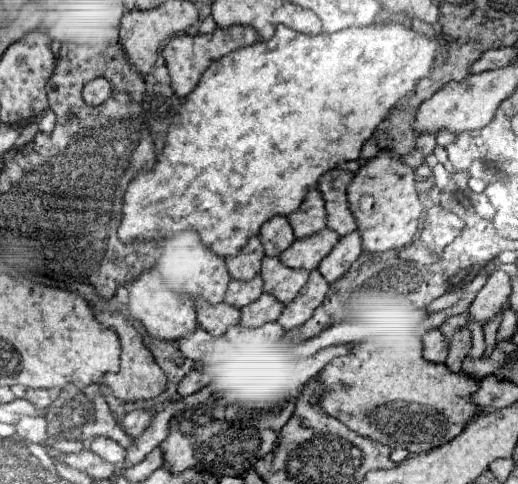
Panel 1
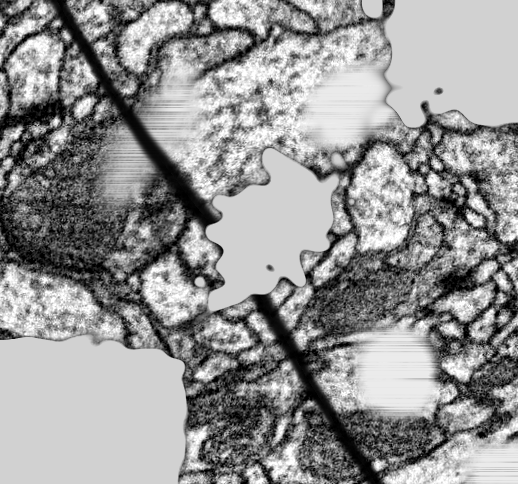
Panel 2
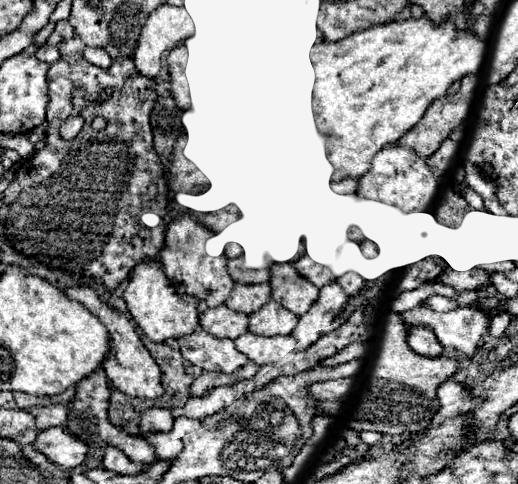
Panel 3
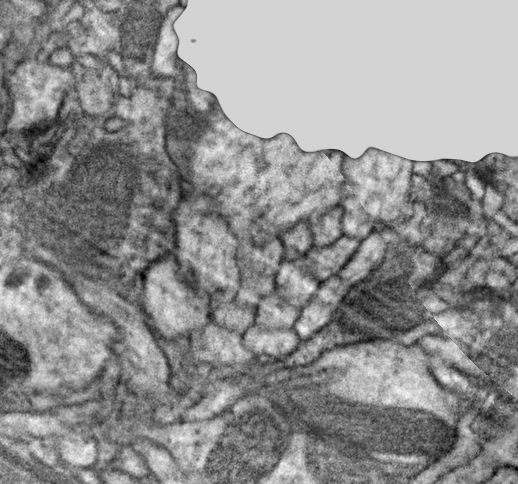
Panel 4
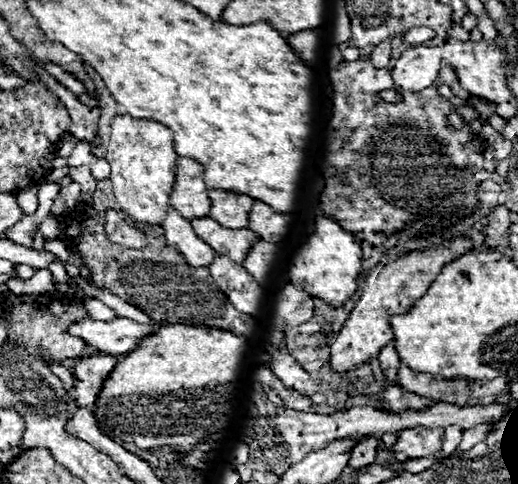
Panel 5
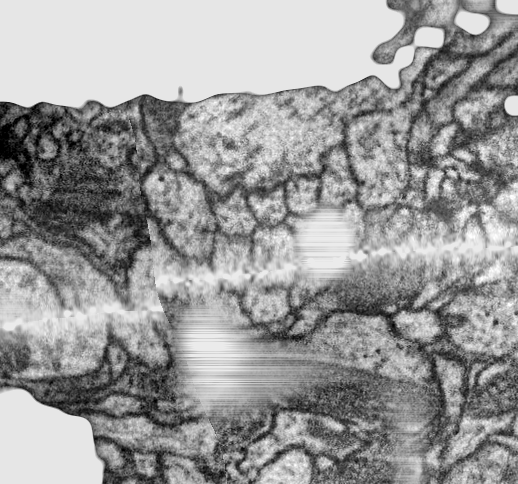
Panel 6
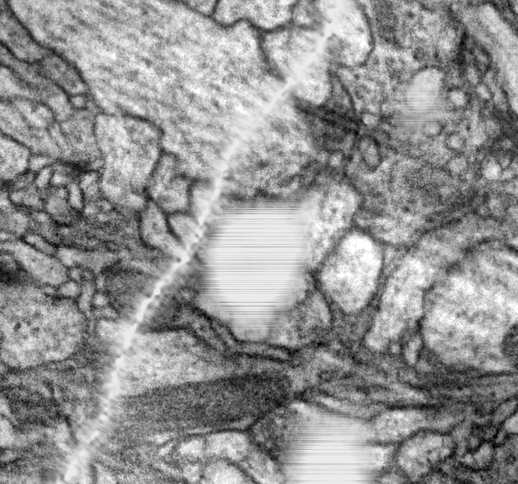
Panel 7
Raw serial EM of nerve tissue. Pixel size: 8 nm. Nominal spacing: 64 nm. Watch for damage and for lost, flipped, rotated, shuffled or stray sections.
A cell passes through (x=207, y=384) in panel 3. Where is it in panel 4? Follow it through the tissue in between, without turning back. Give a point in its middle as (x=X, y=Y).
(x=218, y=373)

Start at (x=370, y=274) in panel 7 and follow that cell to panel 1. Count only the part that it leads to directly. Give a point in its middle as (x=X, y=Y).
(x=169, y=316)

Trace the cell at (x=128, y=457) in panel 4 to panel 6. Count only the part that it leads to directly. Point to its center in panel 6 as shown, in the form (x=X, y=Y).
(x=147, y=465)

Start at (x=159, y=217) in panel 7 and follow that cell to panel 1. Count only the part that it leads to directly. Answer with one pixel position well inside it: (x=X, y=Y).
(x=345, y=255)

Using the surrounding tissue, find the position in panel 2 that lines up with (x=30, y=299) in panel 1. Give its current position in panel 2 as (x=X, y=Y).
(x=35, y=296)

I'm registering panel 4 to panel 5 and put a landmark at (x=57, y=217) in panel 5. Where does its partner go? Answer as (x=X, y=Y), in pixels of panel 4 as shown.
(x=467, y=210)

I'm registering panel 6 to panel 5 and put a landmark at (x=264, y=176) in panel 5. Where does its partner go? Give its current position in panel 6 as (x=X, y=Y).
(x=273, y=166)

